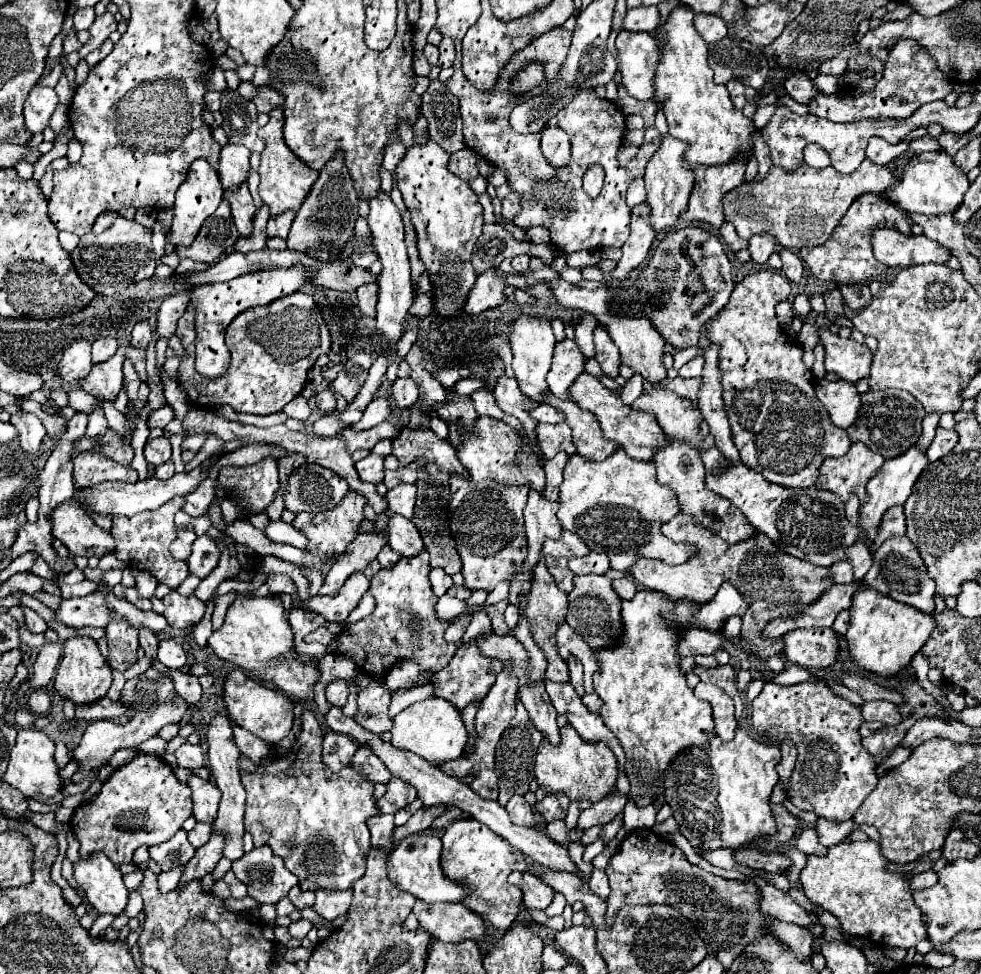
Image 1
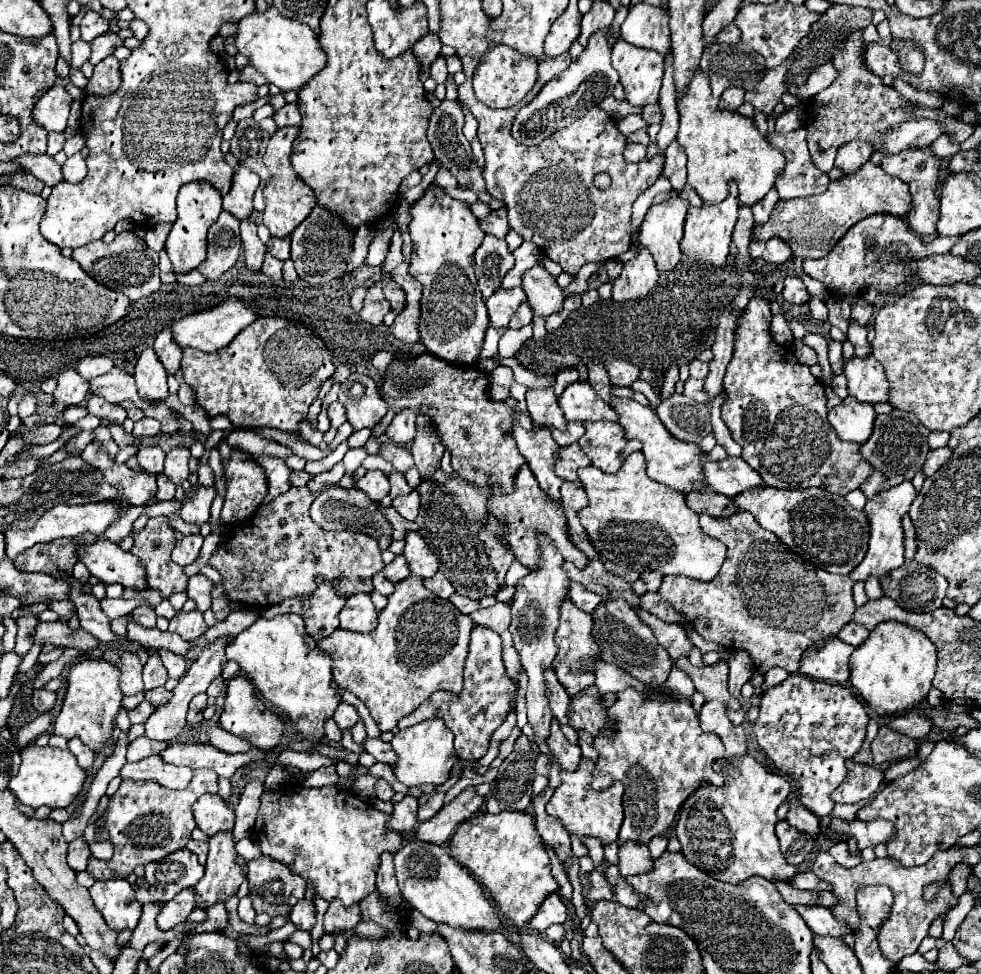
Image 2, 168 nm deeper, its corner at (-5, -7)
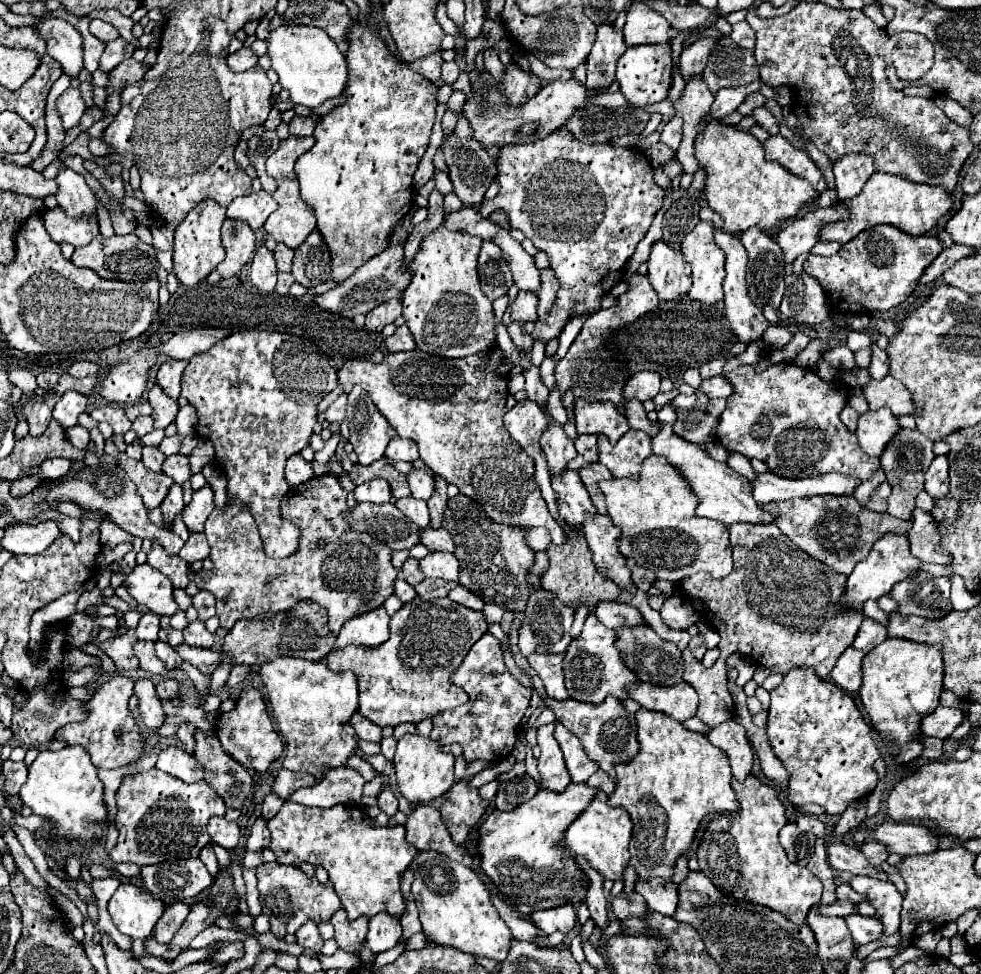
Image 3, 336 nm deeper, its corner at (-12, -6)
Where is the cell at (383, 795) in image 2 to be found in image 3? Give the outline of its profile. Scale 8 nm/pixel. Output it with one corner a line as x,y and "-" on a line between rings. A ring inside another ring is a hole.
385,788
385,790
379,794
377,802
379,802
379,808
381,808
383,812
387,812
387,816
393,816
393,814
397,812
397,798
393,796
391,788

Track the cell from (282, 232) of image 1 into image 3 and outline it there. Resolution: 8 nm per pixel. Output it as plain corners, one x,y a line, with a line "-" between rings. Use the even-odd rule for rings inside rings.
277,244
275,248
275,262
277,262
277,270
281,272
291,272
291,260
293,260
293,250
283,246
283,244

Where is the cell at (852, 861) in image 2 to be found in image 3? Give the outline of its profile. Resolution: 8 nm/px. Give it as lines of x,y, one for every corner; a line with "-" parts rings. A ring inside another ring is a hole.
865,842
865,844
861,844
859,850
863,852
863,856
865,856
865,858
871,862
871,866
875,866
875,868
879,868
879,866
887,860
887,856
889,856
887,848
885,848
883,844
879,844
879,842

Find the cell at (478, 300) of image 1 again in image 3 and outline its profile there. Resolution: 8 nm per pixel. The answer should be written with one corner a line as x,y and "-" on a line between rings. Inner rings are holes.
519,292
511,302
511,318
513,320
537,320
537,296

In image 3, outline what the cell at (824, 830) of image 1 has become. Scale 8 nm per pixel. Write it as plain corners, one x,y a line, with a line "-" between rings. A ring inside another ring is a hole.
885,822
873,830
873,838
887,846
889,852
899,856
911,854
931,854
937,850
935,838
927,834
921,826
913,824
899,824
899,822

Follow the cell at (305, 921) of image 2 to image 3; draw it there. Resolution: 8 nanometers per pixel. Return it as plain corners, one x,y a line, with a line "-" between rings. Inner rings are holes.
307,920
299,930
297,930
297,944
303,946
307,952
313,952
313,954
319,954
321,948
323,948
323,938
319,936
319,930
317,930
317,924
313,920

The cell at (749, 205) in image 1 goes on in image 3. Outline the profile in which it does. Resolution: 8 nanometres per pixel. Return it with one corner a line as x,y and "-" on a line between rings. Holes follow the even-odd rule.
875,172
863,186
861,194
841,204
849,218
831,222
821,228
819,242
839,242
847,244
851,238
855,238
861,230
871,228
875,224
891,224
897,226
913,236
921,236
929,232
943,214
951,208
949,194
939,186
927,186
927,184
913,184
909,180
903,180
899,176
891,176
887,172

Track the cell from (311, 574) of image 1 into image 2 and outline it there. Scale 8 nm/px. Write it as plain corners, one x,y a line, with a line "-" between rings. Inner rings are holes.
325,484
320,491
315,493
311,492
306,485
291,487
288,493
272,499
272,503
260,505
252,519
228,527
226,543
218,545
218,549
212,553
212,557
208,561
208,565
212,565
222,577
222,581
218,585
214,585
214,589
212,589
212,611
218,621
224,621
228,617
228,613
232,611
228,601
234,601
238,605
250,605
252,609
264,609
264,607
280,603
288,597
310,595
312,591
316,591
318,581
336,583
336,591
340,591
340,595
344,595
344,599
348,599
350,595
356,595
356,593
372,593
374,591
372,581
362,581
362,579
372,579
372,575
376,575
378,571
384,569
384,563
380,559
378,541
368,535
360,535
360,533
331,533
324,529
318,529
318,525
310,517
310,504
321,491
333,485
338,486
338,484

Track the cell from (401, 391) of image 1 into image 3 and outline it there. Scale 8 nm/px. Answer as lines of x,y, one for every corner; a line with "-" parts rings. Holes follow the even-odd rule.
393,436
393,438
391,438
391,442
387,444
385,454
387,454
389,458
405,460
405,462
415,462
415,460
419,458
419,450
417,450
415,440
401,438
401,436

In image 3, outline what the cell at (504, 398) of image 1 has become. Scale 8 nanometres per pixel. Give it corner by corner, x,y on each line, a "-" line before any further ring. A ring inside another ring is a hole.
565,468
561,474
551,476
553,490
557,494
557,504
559,504
559,514
565,522
571,522
573,526
583,524
583,514
591,514
595,508
583,482
579,482
579,476

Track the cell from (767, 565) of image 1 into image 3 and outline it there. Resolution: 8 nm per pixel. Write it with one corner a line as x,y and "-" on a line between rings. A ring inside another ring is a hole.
741,522
741,524
731,524
727,526
729,534
731,534
732,545
732,557
734,562
733,572
723,578
723,580
715,580
711,578
707,572
699,572
699,574
693,574
693,576
687,576
681,580
681,588
685,592
685,596
691,600
691,604
701,612
703,610
703,616
709,618
709,622
713,624
713,628
717,630
717,634
721,636
721,642
719,642
719,650
721,654
725,656
725,660
733,654
733,652
741,652
753,660
761,660
763,656
767,656
767,666
771,672
781,672
781,674
787,674
789,670
793,668
813,668
817,672
817,676
821,678
827,678
831,668
835,666
839,654
843,654
843,650
847,646
851,646
861,622
863,622
863,612
861,610
837,610
837,602
839,598
843,596
843,586
847,584
847,576
845,574
837,574
833,572
827,564
823,562
817,562
815,558
811,558
809,554
805,554
801,548
797,548
779,528
775,522
769,522
769,524
747,524
747,522

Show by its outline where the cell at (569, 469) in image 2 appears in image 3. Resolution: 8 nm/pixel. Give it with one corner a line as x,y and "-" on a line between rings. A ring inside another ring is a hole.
589,462
589,464
581,466
577,474
579,474
581,482
585,484
585,488
587,488
587,492
589,492
589,496
591,496
591,500
593,500
595,508
599,510
599,514
607,514
605,498
603,498
603,492
599,490
599,486
597,486
597,484
599,484
601,480
613,478
613,476
609,474
609,470
607,470
601,462

